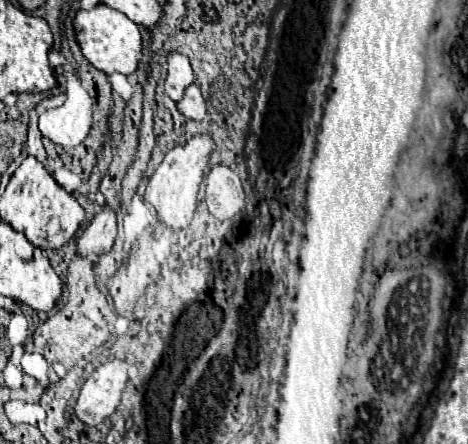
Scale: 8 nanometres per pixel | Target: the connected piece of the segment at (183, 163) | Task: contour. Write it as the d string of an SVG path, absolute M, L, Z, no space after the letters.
M193 136L187 144L169 150L163 162L159 164L159 168L155 170L155 174L151 176L145 190L145 202L157 210L157 216L165 228L183 230L189 226L197 204L197 190L203 180L203 170L211 150L213 150L213 140L209 136Z

